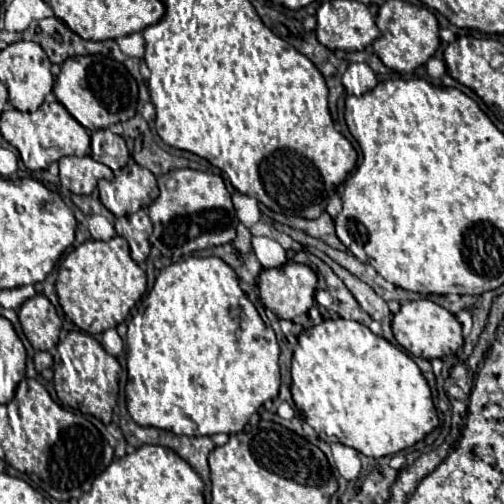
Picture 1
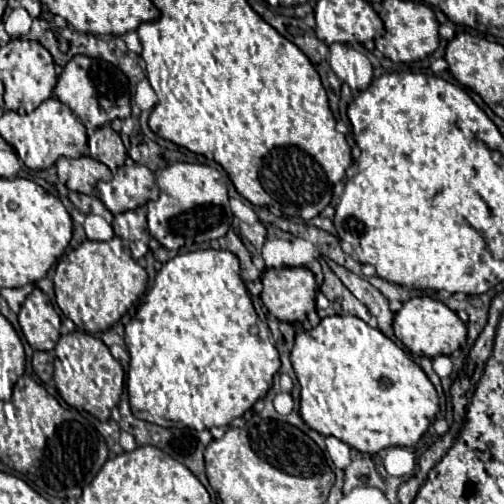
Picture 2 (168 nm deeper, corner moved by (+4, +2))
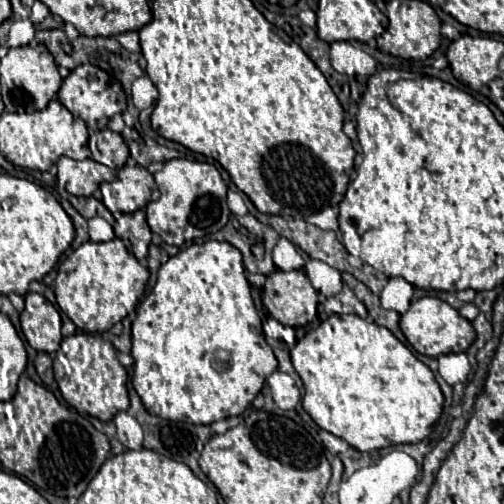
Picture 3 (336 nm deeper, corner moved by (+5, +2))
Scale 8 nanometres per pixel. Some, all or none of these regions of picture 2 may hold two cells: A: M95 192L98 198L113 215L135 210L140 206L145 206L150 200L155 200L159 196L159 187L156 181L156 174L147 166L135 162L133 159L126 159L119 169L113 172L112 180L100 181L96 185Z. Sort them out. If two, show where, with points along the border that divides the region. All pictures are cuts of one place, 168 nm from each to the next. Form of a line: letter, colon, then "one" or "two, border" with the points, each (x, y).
A: one

